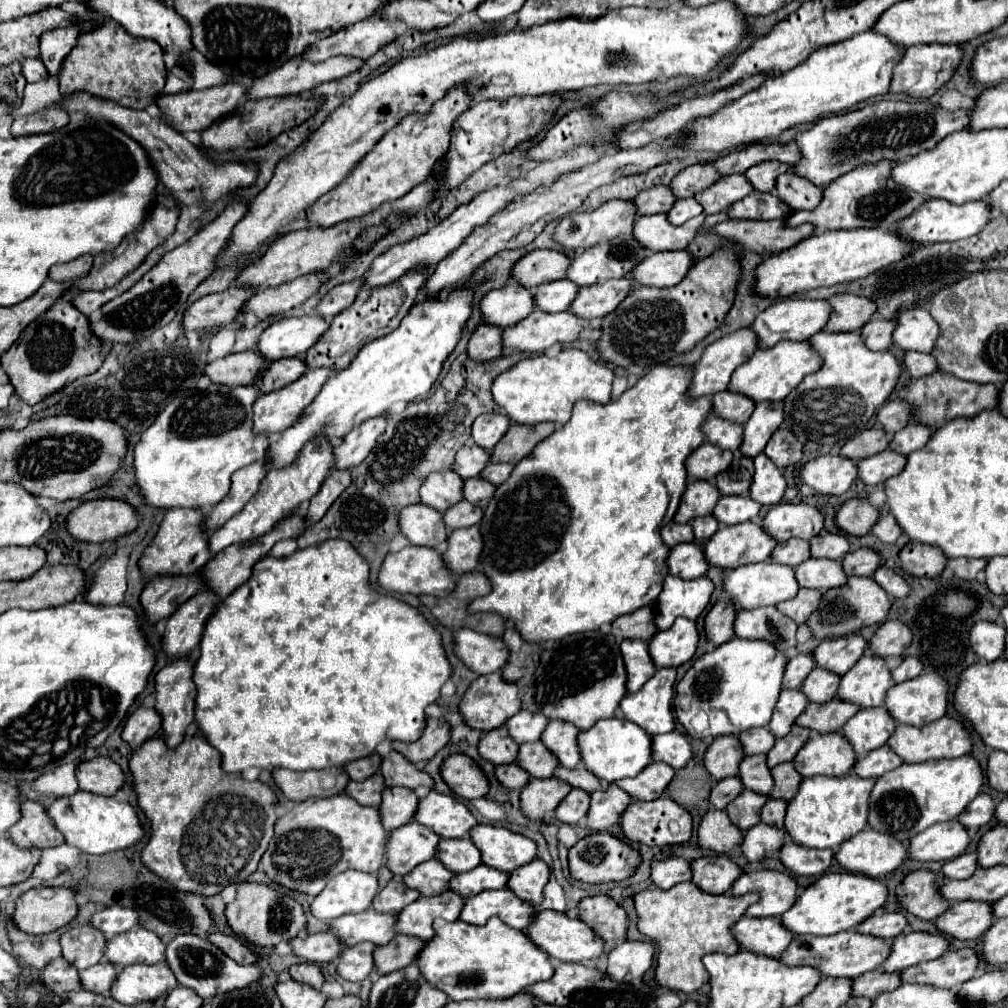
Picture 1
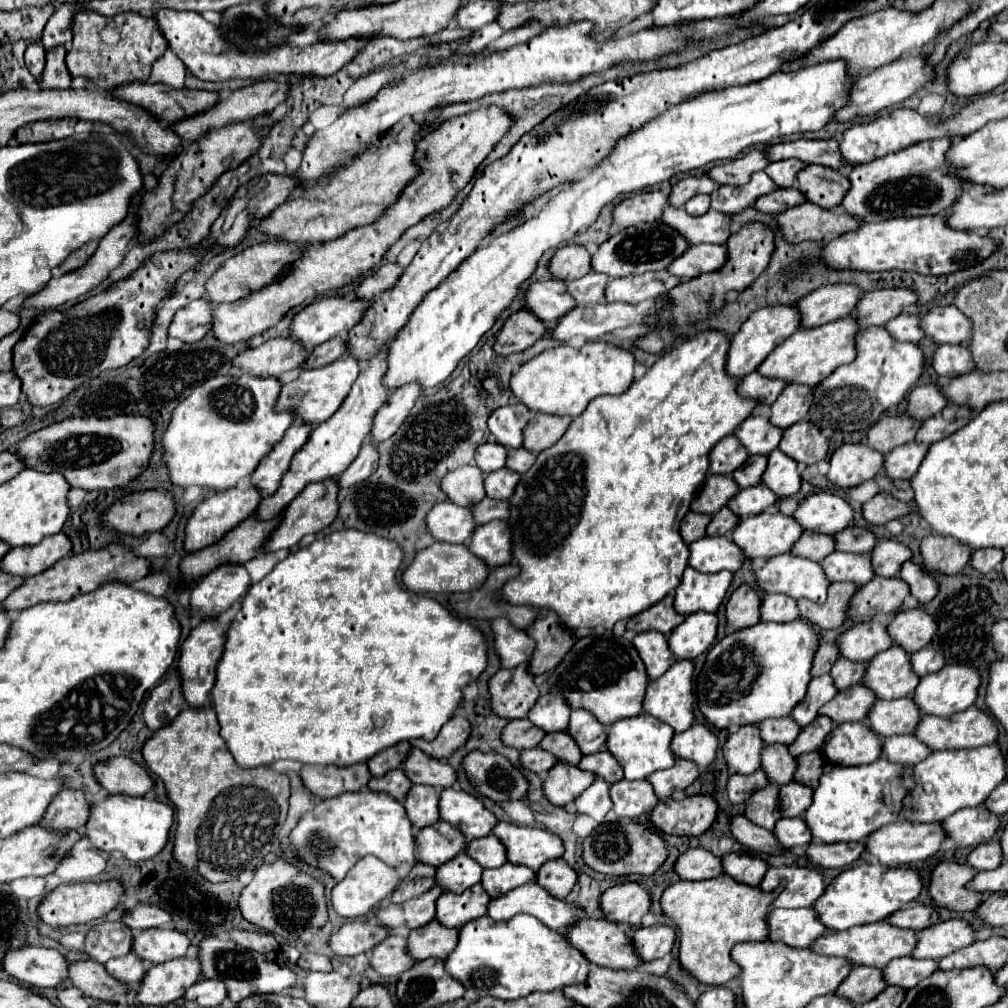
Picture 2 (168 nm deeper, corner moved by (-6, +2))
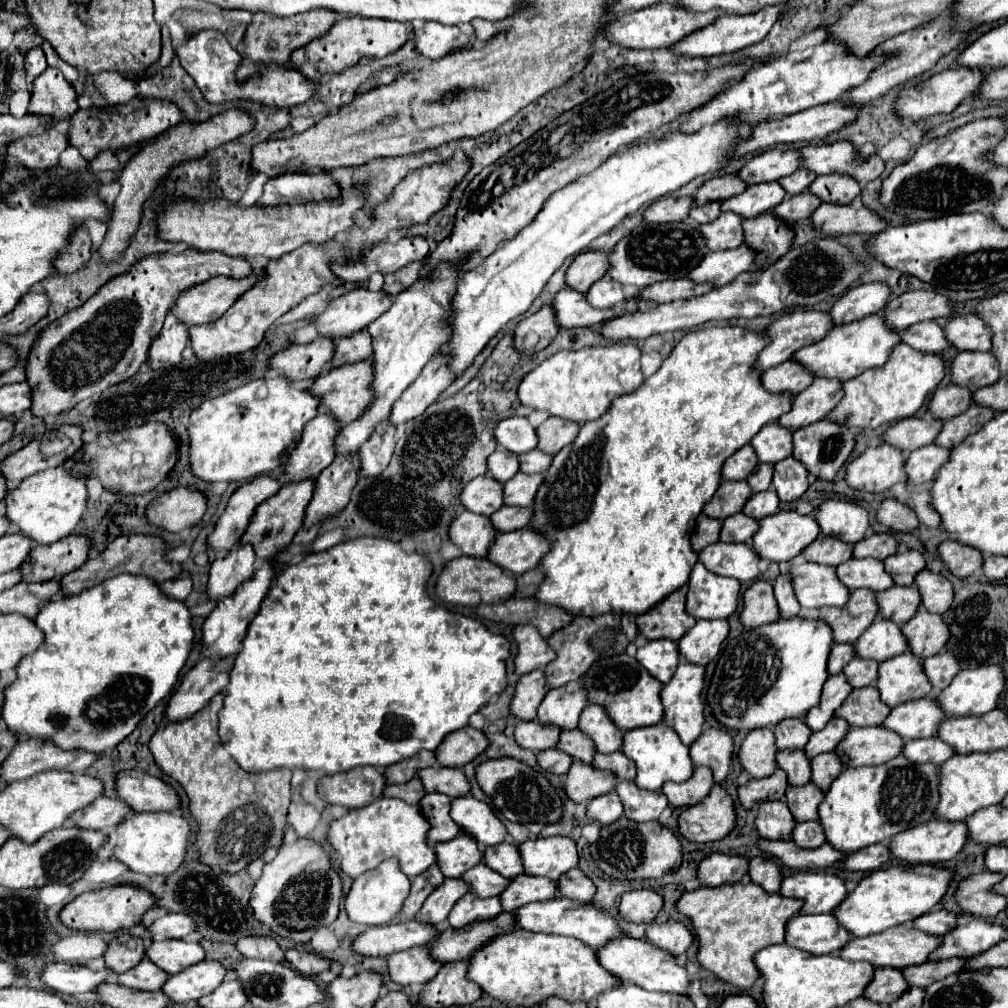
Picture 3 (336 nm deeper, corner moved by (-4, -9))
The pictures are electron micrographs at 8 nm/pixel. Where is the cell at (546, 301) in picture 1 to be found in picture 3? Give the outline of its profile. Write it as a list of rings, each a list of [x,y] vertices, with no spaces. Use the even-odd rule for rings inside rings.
[[[604,277],[590,287],[590,291],[586,293],[586,299],[592,307],[606,309],[606,307],[612,307],[616,303],[622,303],[626,297],[624,297],[620,283],[612,281],[610,277]]]

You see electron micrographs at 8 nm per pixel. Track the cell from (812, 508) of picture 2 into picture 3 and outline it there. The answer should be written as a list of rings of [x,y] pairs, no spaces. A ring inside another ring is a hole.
[[[828,499],[820,505],[816,521],[824,535],[836,535],[846,543],[858,543],[870,529],[868,511],[844,499]]]

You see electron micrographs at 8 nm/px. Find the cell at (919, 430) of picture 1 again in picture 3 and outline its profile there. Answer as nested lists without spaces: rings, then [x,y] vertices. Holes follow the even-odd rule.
[[[972,405],[966,413],[954,417],[954,419],[948,419],[944,423],[944,429],[938,435],[938,439],[936,439],[936,445],[948,447],[948,449],[956,447],[968,435],[980,431],[984,427],[984,423],[988,423],[992,417],[994,417],[994,411],[992,409],[982,407],[982,405]]]

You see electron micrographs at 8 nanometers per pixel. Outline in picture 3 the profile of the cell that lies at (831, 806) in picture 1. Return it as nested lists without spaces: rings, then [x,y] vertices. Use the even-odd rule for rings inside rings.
[[[898,755],[886,765],[870,765],[840,773],[832,783],[824,801],[820,803],[820,823],[830,845],[844,853],[854,853],[856,849],[886,843],[900,831],[916,827],[934,819],[936,805],[940,801],[938,793],[940,769],[938,765],[914,765],[904,755]]]

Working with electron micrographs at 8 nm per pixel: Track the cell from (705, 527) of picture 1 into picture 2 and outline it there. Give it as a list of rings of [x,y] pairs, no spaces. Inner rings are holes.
[[[722,508],[720,512],[716,512],[710,520],[710,526],[706,528],[708,536],[726,536],[734,530],[734,526],[738,524],[738,516],[732,514],[728,508]]]

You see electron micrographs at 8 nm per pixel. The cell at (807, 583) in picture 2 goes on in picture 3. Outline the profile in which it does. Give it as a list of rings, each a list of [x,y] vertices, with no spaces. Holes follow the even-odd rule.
[[[818,563],[792,565],[790,573],[794,577],[794,591],[798,603],[806,609],[822,607],[842,607],[850,599],[850,589],[842,585],[836,577],[836,567]]]

